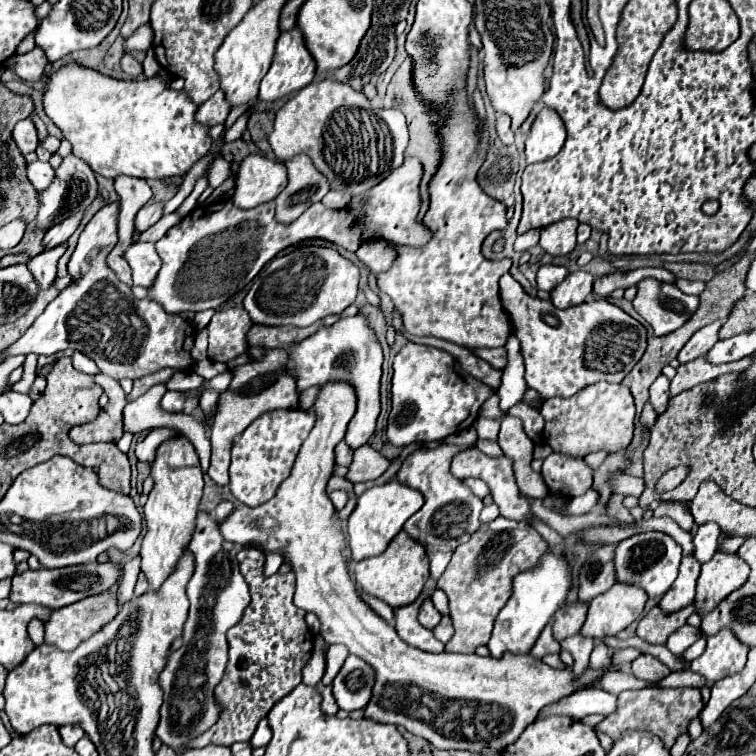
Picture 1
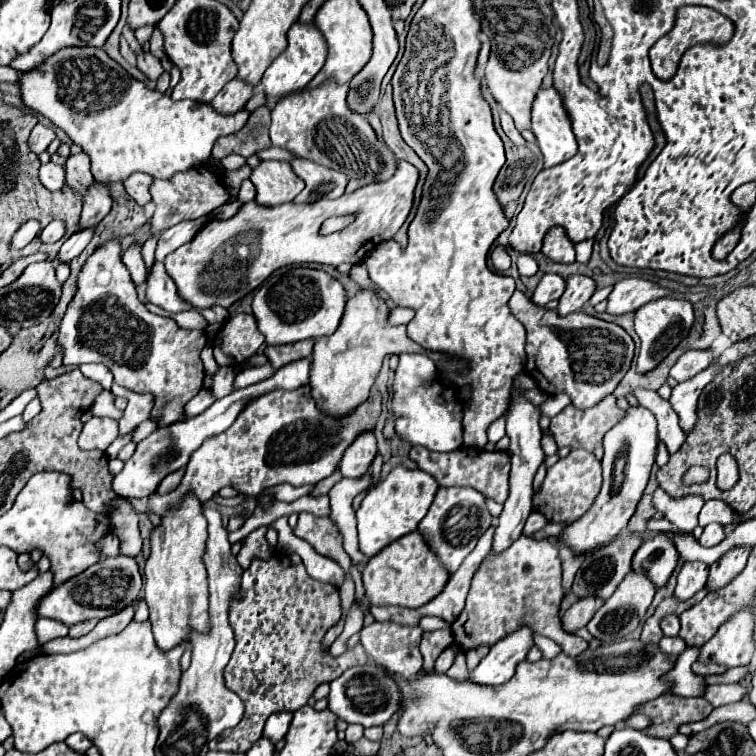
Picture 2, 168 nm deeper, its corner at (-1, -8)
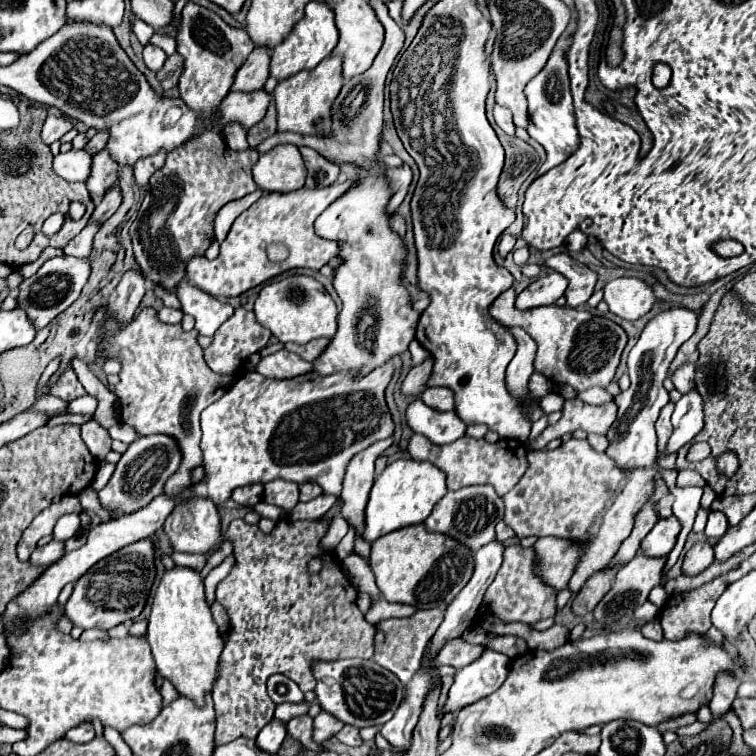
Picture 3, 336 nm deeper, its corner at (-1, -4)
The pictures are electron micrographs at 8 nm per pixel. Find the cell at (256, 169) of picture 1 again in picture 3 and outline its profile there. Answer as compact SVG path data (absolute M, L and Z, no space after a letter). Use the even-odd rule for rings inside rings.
M277 144L253 166L253 178L263 192L293 192L305 184L305 164L297 146Z

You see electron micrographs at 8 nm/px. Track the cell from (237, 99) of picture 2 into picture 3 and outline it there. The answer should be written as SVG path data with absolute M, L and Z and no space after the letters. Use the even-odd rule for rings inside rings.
M255 48L245 64L239 68L231 90L235 92L255 92L261 90L269 78L269 52L265 48Z

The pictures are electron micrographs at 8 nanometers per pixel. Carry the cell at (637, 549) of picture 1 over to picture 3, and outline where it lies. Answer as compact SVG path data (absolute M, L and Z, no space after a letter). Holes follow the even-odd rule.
M675 516L667 518L667 520L661 518L641 542L643 554L649 556L649 558L667 556L675 548L679 532L681 532L681 524L679 524L679 520Z

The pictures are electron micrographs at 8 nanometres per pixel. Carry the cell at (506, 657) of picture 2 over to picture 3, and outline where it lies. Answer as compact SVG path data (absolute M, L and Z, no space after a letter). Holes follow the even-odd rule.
M487 648L485 654L481 654L481 658L477 658L477 662L471 662L469 666L461 668L455 674L455 682L449 688L447 704L437 714L445 716L449 710L457 712L463 706L489 696L505 682L507 674L509 674L509 666L511 666L509 656Z

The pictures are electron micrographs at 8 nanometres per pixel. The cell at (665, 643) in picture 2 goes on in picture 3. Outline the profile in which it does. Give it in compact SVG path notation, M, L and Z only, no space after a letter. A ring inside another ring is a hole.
M649 622L641 628L641 634L645 638L651 638L651 640L661 640L663 638L663 630L661 630L661 624L659 622Z

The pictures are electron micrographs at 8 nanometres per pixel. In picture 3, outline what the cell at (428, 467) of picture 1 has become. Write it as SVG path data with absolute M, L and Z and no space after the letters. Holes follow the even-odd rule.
M467 486L455 492L449 490L437 502L437 506L423 524L429 532L441 532L447 534L449 538L453 536L471 552L477 552L481 546L489 544L495 538L495 524L499 520L499 514L503 516L503 500L497 496L497 492L491 486Z

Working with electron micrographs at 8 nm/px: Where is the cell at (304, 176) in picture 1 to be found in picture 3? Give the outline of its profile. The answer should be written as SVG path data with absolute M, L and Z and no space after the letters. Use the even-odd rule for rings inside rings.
M301 146L299 148L305 168L307 168L307 182L305 188L321 188L321 186L331 186L335 184L339 176L339 166L329 162L325 156L321 156L317 150Z

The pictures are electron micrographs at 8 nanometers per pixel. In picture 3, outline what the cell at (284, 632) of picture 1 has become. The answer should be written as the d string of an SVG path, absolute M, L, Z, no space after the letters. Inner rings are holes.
M283 518L277 522L271 534L263 534L259 526L245 524L243 520L233 520L229 530L223 534L233 542L233 554L237 564L217 584L217 600L229 614L229 640L223 648L219 660L219 672L213 684L213 702L217 710L217 732L215 744L227 744L237 738L255 740L261 728L273 716L273 700L267 696L267 678L271 674L283 674L291 680L297 680L297 686L303 692L315 690L313 664L331 662L343 658L371 658L373 656L373 626L365 622L361 610L357 608L357 590L343 574L341 566L331 562L329 552L319 548L327 524L315 520L293 522ZM311 556L323 556L325 568L319 574L307 572L307 562Z

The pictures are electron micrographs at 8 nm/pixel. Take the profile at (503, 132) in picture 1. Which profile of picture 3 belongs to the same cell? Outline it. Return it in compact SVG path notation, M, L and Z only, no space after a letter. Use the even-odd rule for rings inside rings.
M495 104L495 110L493 110L493 114L495 114L495 122L497 122L497 126L499 126L499 128L501 128L505 134L509 134L509 136L515 136L515 124L513 124L511 110L509 110L509 108L503 108L503 106Z

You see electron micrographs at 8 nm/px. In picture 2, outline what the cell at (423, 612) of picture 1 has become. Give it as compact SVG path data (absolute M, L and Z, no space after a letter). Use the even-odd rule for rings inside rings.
M449 628L425 632L425 638L421 640L421 656L423 656L423 668L421 670L435 672L437 656L451 644L453 644L453 632Z

